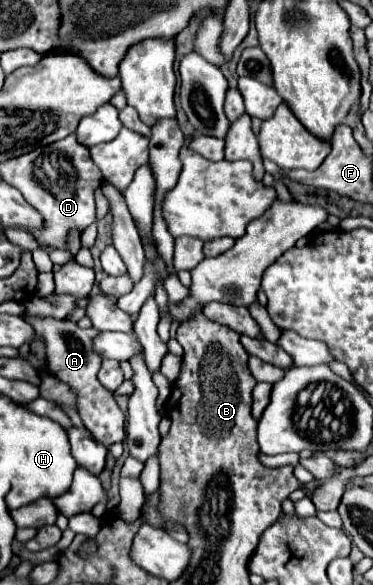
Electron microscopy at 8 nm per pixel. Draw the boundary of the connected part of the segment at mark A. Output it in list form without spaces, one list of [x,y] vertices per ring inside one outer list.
[[[27,316],[23,318],[33,326],[35,338],[45,342],[45,362],[47,362],[47,372],[55,376],[57,380],[65,382],[73,392],[75,392],[75,406],[77,412],[85,424],[87,430],[95,436],[95,440],[103,442],[107,448],[113,442],[123,442],[127,436],[127,418],[123,410],[117,406],[113,394],[101,386],[97,380],[97,372],[101,368],[103,358],[93,350],[93,338],[97,338],[101,332],[97,328],[79,328],[77,322],[63,318],[43,318],[43,316]]]

